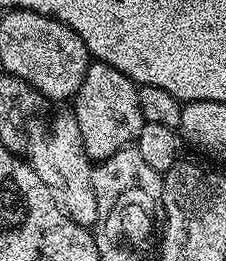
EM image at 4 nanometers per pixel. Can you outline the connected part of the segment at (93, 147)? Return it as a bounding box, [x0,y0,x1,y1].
[71,63,146,162]

